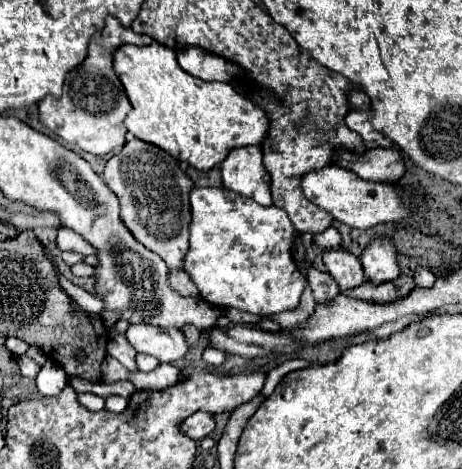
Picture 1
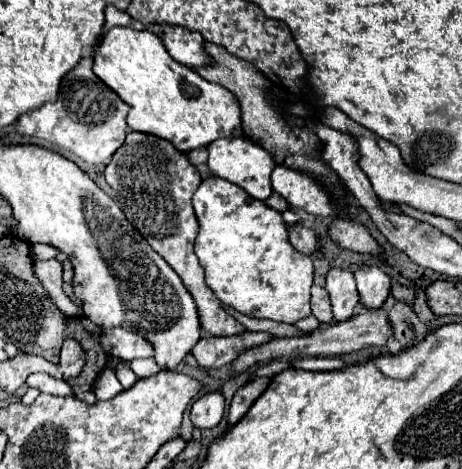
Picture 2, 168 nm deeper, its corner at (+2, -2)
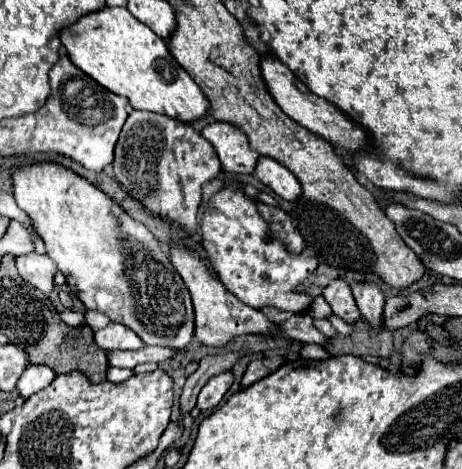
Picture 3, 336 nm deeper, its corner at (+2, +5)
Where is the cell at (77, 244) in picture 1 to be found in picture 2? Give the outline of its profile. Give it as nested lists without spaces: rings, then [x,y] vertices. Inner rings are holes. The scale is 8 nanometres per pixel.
[[[30,244],[30,254],[34,260],[46,260],[46,258],[54,258],[58,250],[46,244]]]

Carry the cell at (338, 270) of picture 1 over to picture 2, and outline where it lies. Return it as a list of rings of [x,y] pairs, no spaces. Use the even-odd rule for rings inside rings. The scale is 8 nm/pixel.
[[[332,268],[326,276],[326,290],[330,294],[334,320],[336,322],[348,320],[354,314],[356,304],[360,302],[360,298],[356,296],[356,282],[352,272]]]

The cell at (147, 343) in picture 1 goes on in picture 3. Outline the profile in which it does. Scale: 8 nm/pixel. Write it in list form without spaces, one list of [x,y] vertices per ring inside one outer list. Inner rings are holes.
[[[110,323],[104,329],[96,331],[94,333],[94,341],[104,351],[114,351],[114,349],[130,349],[130,351],[136,351],[136,349],[142,349],[144,347],[142,339],[132,329],[128,329],[122,323]]]

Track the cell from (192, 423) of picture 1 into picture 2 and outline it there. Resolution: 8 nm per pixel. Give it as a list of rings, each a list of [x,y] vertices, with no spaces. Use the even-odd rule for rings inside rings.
[[[220,390],[200,396],[198,402],[194,402],[194,406],[192,406],[192,414],[190,414],[192,424],[200,430],[218,426],[220,414],[224,414],[224,406],[226,404],[224,404],[224,396]]]

